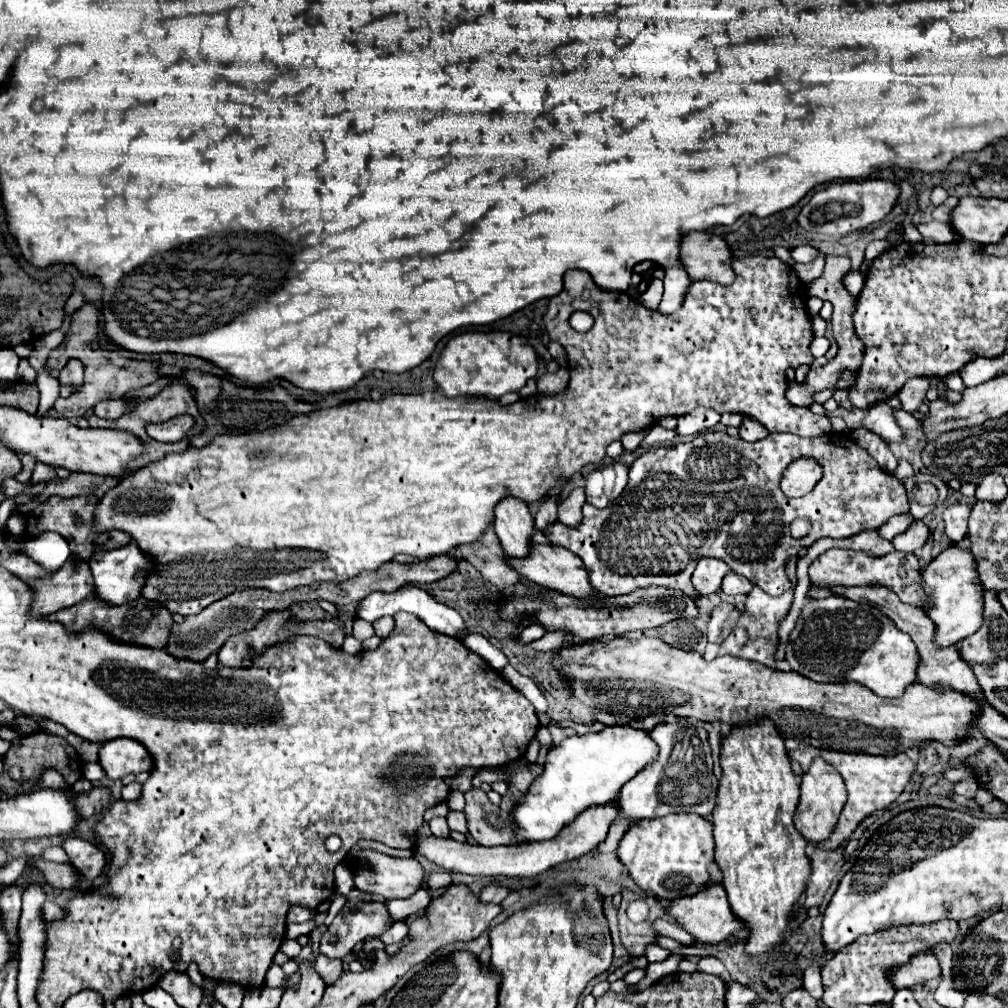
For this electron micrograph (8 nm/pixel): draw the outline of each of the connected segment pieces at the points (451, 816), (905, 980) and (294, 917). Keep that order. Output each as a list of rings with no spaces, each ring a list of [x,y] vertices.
[[[450,810],[448,816],[446,816],[446,820],[448,820],[450,830],[458,830],[458,832],[462,832],[462,834],[468,832],[468,830],[466,830],[466,818],[464,818],[464,812],[454,812],[454,810]]]
[[[920,952],[916,956],[912,956],[910,962],[892,968],[890,980],[892,980],[892,986],[896,990],[900,990],[900,988],[910,988],[918,982],[938,978],[938,976],[940,976],[940,966],[938,966],[938,960],[934,958],[934,954]]]
[[[290,908],[288,912],[288,922],[306,922],[310,918],[314,918],[316,912],[310,908]]]

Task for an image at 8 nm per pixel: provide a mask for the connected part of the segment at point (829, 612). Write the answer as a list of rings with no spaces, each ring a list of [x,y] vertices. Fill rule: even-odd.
[[[828,596],[822,600],[808,600],[796,620],[794,630],[790,632],[786,644],[786,662],[792,672],[798,672],[816,682],[858,682],[870,688],[874,694],[884,698],[896,698],[904,694],[904,688],[916,680],[918,656],[912,638],[898,628],[876,608],[844,600],[840,596]]]

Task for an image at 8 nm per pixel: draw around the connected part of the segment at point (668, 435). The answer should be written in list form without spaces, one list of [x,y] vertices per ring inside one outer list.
[[[654,426],[652,430],[650,430],[650,434],[644,438],[644,442],[640,444],[640,448],[656,448],[656,446],[668,446],[668,444],[672,444],[674,442],[674,438],[676,438],[676,430],[666,430],[666,428],[662,428],[662,426]]]

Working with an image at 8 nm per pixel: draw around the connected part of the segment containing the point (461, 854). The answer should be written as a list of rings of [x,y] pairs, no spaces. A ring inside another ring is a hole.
[[[608,802],[600,806],[590,806],[584,812],[580,812],[570,824],[558,832],[552,840],[544,842],[526,842],[526,844],[512,844],[512,846],[494,846],[486,848],[480,844],[470,842],[456,842],[452,838],[438,838],[438,836],[422,836],[412,834],[408,836],[414,844],[414,852],[424,856],[426,860],[434,862],[436,866],[448,870],[448,872],[460,872],[460,874],[472,874],[472,876],[508,876],[508,878],[536,878],[550,870],[556,864],[576,860],[592,850],[598,848],[598,844],[606,838],[608,826],[616,820],[620,812],[618,802]]]

